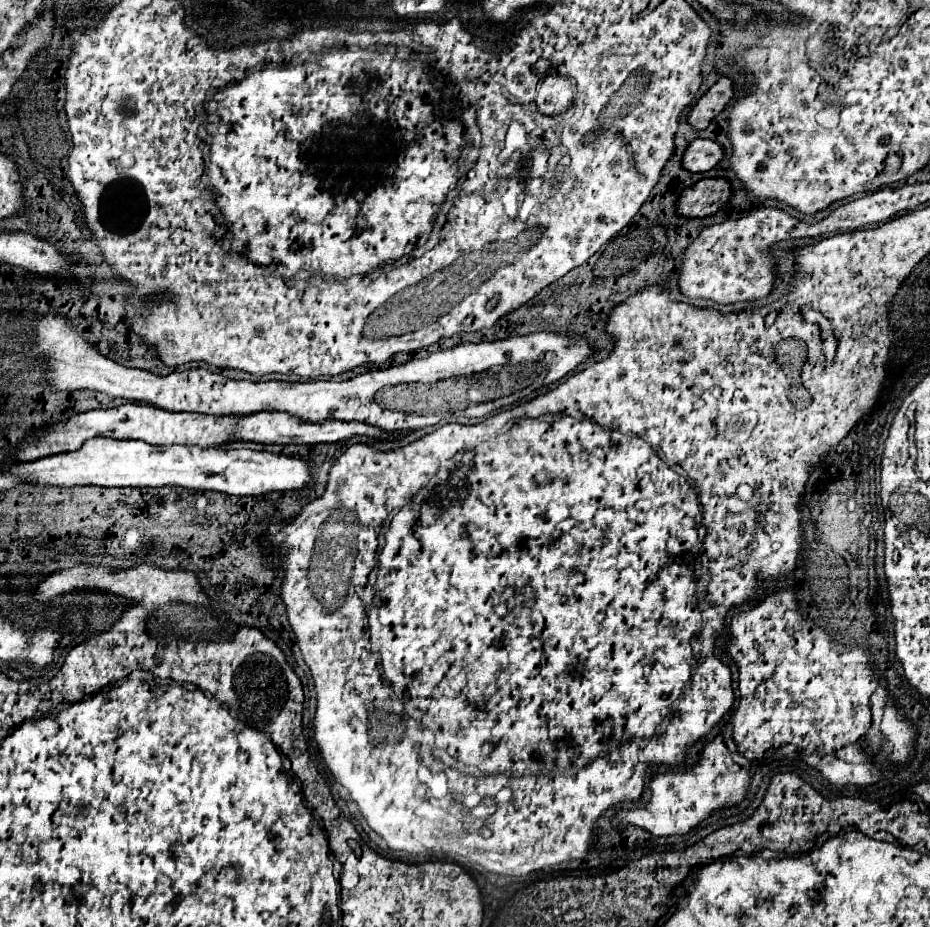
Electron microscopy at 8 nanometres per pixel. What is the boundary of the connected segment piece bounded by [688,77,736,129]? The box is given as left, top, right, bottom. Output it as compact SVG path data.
M722 77L718 83L710 87L706 95L700 97L700 101L696 103L696 107L688 117L688 123L696 129L706 129L712 123L712 119L716 119L734 97L736 97L736 87L732 79Z

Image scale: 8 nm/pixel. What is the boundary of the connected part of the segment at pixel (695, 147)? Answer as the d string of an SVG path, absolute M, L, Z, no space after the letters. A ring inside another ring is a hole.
M696 139L690 143L690 147L684 153L682 167L700 173L700 171L710 171L714 169L724 157L724 147L712 139Z

